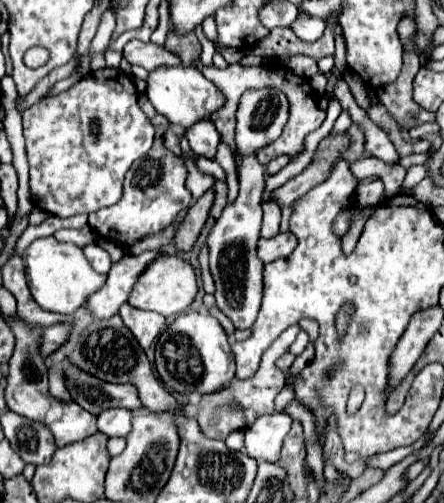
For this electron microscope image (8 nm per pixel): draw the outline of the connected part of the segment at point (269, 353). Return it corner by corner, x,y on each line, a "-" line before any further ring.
292,325
288,331
284,331
262,355
260,361
260,369
252,379
232,379
232,385
228,385
228,389
222,389
220,393
212,393
212,395
204,395
200,399
200,403
192,405
184,405
184,413
190,417
196,417
200,421
200,427
204,429
204,433
208,433
208,437
216,437
216,439
226,439
234,429
246,429
248,425
252,425
252,421
256,421
260,415
266,413
274,413
274,397
278,395
278,391
284,387
286,383
286,373
282,373
276,367
276,359
280,355
284,355
288,351
288,347
292,345
292,341
296,339
300,331
300,325

